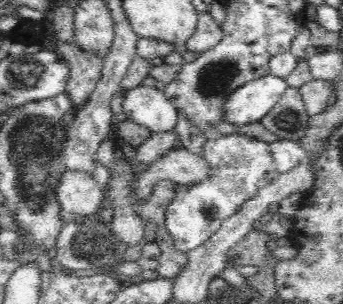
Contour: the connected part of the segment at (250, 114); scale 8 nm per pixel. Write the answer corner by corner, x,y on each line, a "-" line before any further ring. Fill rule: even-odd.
270,73
247,82
227,97
223,122
238,124
259,123
285,93
289,84

